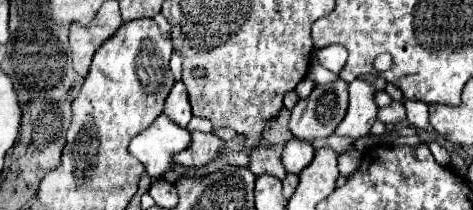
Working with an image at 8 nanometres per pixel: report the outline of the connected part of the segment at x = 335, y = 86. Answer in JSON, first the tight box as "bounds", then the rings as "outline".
{"bounds":[289,80,347,140],"outline":[[[337,80],[327,86],[315,86],[311,96],[305,100],[301,118],[297,120],[297,110],[289,120],[289,130],[295,138],[315,140],[327,138],[335,132],[347,112],[347,82]]]}

